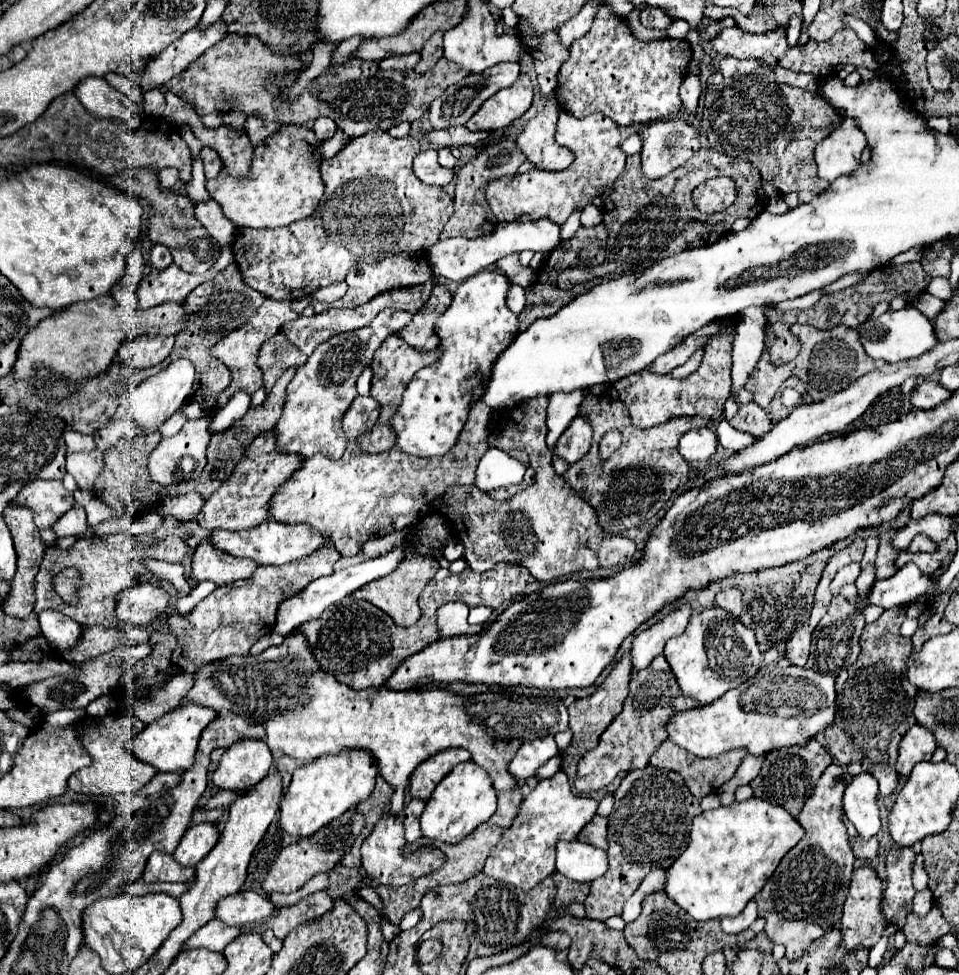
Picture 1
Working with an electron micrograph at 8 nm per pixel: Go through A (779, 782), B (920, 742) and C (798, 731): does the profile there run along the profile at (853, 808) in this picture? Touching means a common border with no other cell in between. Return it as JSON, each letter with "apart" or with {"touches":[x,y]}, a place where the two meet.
{"A":"apart","B":"apart","C":"apart"}

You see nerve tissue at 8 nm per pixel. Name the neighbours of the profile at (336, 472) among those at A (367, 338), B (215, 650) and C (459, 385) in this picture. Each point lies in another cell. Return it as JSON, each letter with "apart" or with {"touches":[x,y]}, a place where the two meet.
{"A":{"touches":[344,434]},"B":{"touches":[335,548]},"C":{"touches":[447,450]}}

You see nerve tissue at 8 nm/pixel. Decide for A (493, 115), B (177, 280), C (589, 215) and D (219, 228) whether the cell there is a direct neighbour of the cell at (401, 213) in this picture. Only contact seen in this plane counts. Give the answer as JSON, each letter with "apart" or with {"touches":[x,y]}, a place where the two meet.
{"A":"apart","B":{"touches":[232,253]},"C":"apart","D":{"touches":[233,236]}}

